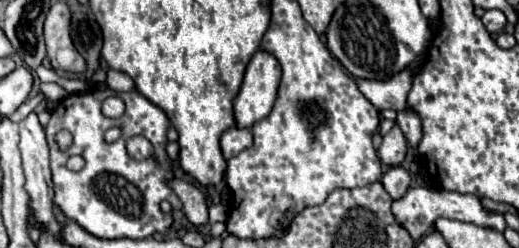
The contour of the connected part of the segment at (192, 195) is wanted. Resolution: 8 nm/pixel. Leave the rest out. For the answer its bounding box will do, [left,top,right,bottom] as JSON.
[169,178,209,226]

